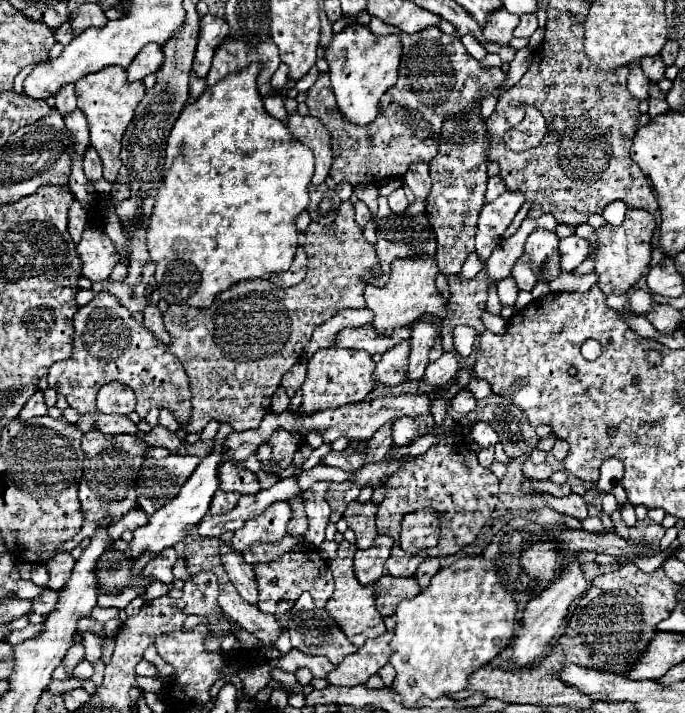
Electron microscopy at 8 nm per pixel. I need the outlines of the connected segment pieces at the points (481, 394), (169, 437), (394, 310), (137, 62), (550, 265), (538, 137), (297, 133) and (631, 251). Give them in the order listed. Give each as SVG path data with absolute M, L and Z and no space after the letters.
M471 378L471 382L469 382L469 390L473 392L473 396L475 396L477 400L485 400L487 396L493 394L489 382L485 382L485 380L477 380L477 378Z
M157 424L157 426L151 428L151 431L145 434L145 440L147 440L149 446L165 446L171 452L179 450L179 446L181 446L181 440L177 438L177 434L171 432L171 430L167 430L161 424Z
M395 260L391 262L391 274L389 282L383 288L377 286L365 286L365 302L367 308L373 312L371 326L379 336L389 336L395 328L403 328L413 324L421 312L437 312L441 318L447 318L447 310L441 304L441 294L435 286L435 276L439 274L439 268L435 260Z
M147 44L133 60L133 64L127 68L127 80L143 80L147 74L153 74L163 64L163 48L157 44Z
M535 230L527 236L525 254L531 258L531 270L539 282L553 282L561 270L559 238L555 232Z
M524 104L522 107L525 110L523 122L519 122L511 130L507 130L503 136L505 144L513 151L537 148L541 144L545 132L547 132L547 124L545 124L543 114L533 106Z
M299 114L289 116L287 128L293 132L293 136L299 142L303 142L313 152L313 156L315 156L313 184L323 184L325 178L329 176L329 170L333 164L329 130L315 116L299 116Z
M627 210L621 226L605 224L595 230L597 248L593 250L597 286L603 294L625 294L635 282L647 274L651 262L651 236L655 230L655 218L645 210Z

